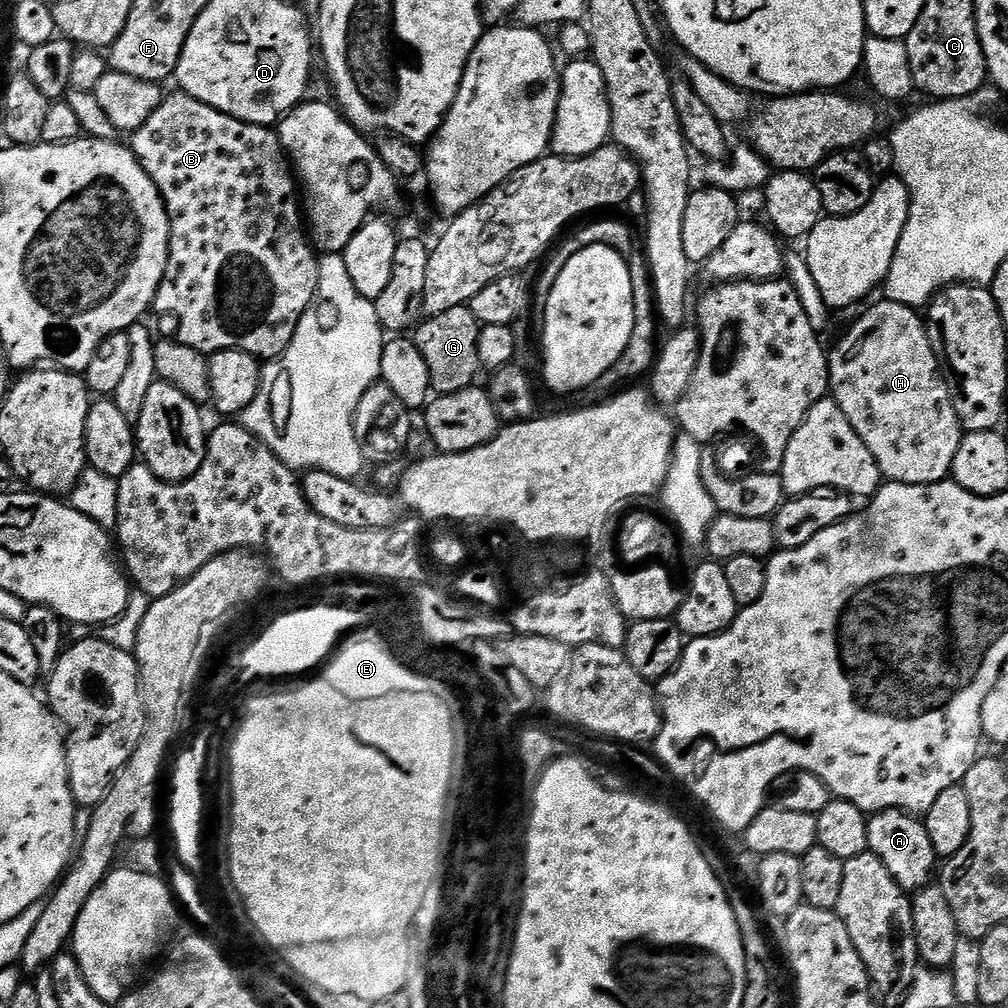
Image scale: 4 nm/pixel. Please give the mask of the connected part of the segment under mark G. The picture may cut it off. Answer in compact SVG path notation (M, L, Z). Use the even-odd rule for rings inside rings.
M465 306L427 317L415 329L414 339L422 358L426 358L426 370L430 370L433 393L441 396L454 394L477 383L476 375L482 372L482 365L478 358L478 338L481 327L478 318L474 318L471 307Z

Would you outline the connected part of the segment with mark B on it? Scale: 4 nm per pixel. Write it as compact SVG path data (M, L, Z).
M179 90L173 91L173 96L165 95L161 99L158 110L154 112L143 126L136 129L135 132L131 133L130 136L130 147L133 154L138 158L138 162L146 170L146 174L154 182L154 186L160 191L160 197L164 200L164 205L168 211L168 217L172 223L172 234L170 236L170 250L168 251L168 265L166 266L166 274L162 278L162 282L158 288L158 294L156 295L156 303L154 305L157 313L173 312L181 319L181 330L179 334L179 341L181 344L190 346L194 350L203 352L205 354L211 354L213 352L221 352L229 348L230 350L246 350L246 354L255 356L264 362L271 362L281 356L284 351L290 346L290 342L294 338L294 334L298 330L298 322L304 317L304 311L310 307L313 307L316 299L316 291L318 290L318 266L320 265L318 259L318 252L315 247L310 243L309 233L306 231L306 220L302 215L302 200L298 195L296 197L296 188L298 192L298 180L294 175L294 169L290 163L290 157L285 152L282 142L280 141L279 135L271 127L262 124L251 124L250 122L242 122L238 118L234 118L230 114L222 114L222 110L214 110L214 106L206 106L206 102L198 102L198 98L188 96L186 93Z

